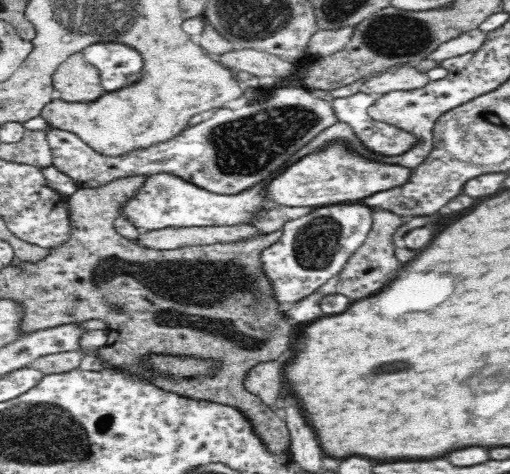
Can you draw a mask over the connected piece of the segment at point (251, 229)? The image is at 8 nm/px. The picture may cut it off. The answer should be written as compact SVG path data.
M248 223L234 226L182 226L182 228L166 226L160 230L141 230L135 242L141 247L175 250L190 246L237 242L260 233L258 228Z

